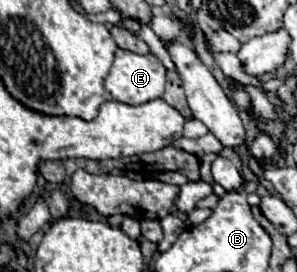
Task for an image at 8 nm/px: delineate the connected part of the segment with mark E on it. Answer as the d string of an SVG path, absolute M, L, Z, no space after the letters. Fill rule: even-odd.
M127 50L115 52L115 62L111 66L111 72L105 80L107 92L117 100L125 104L145 104L149 100L161 98L165 92L165 66L153 56L153 54L135 54Z

